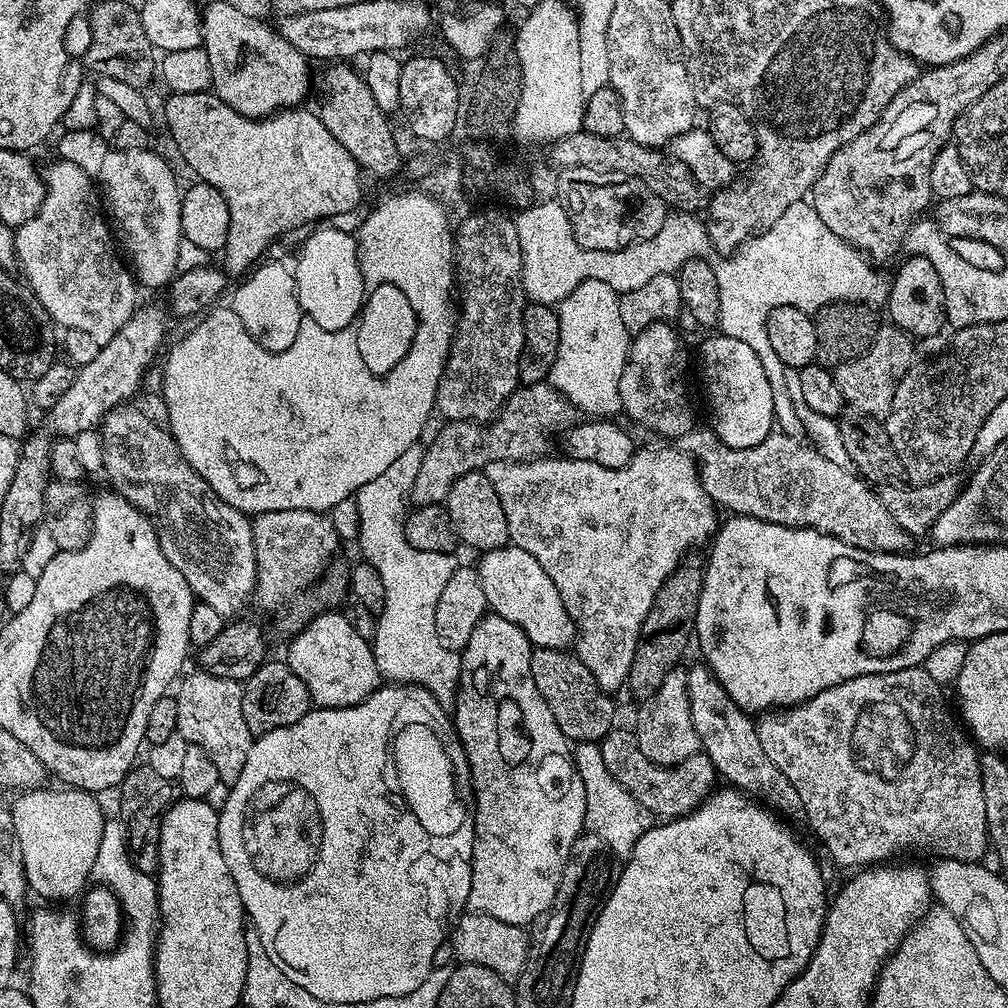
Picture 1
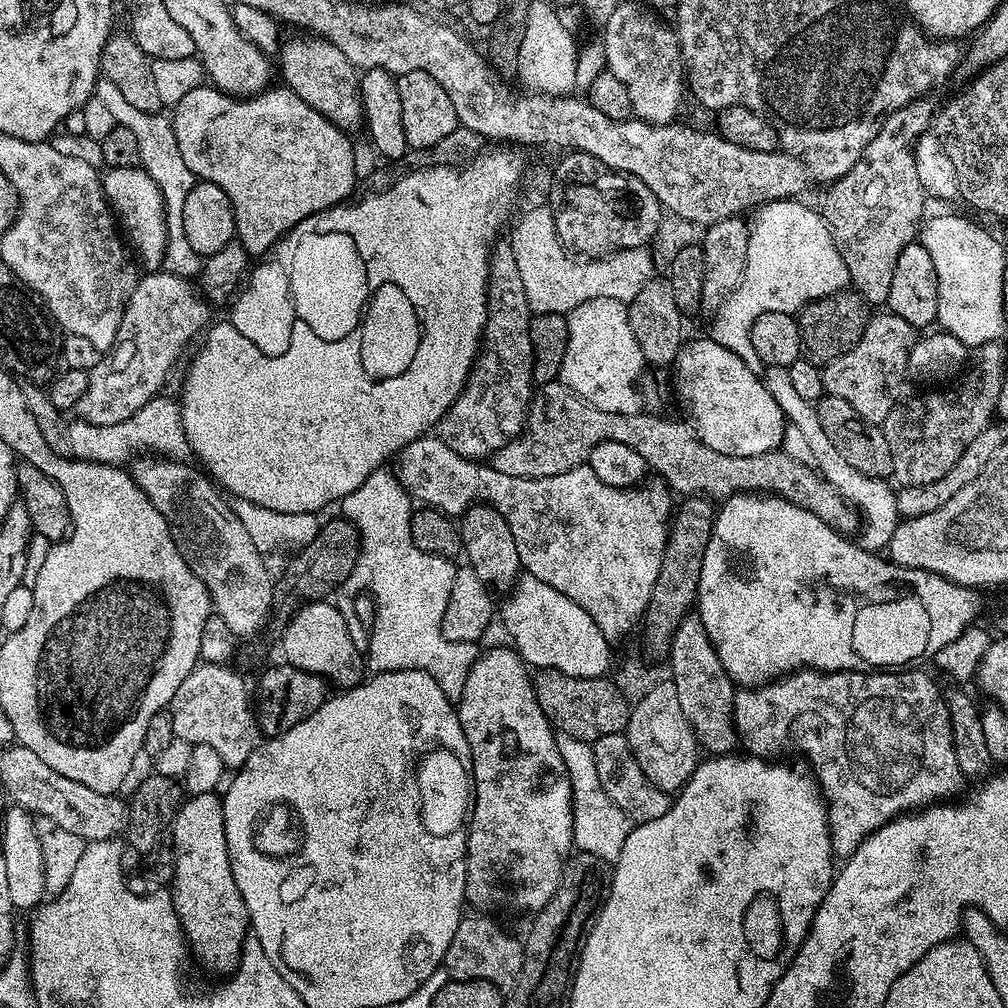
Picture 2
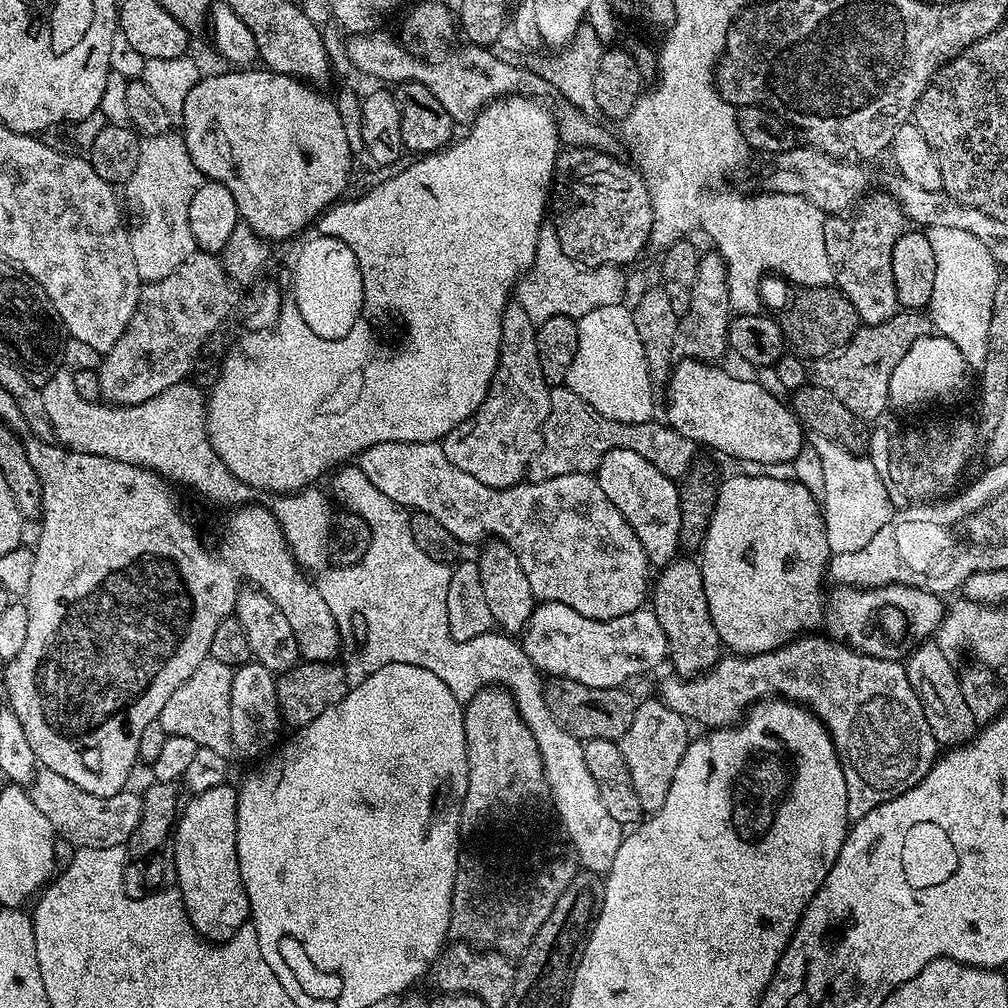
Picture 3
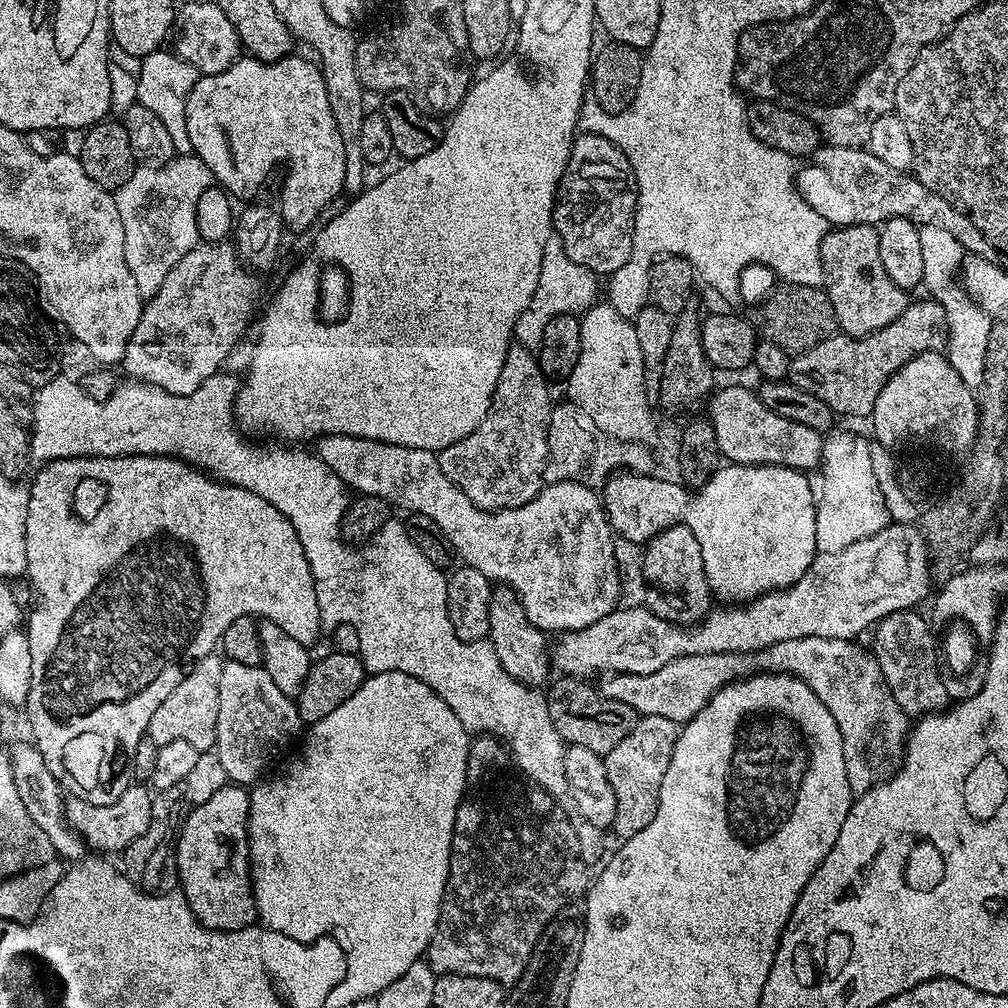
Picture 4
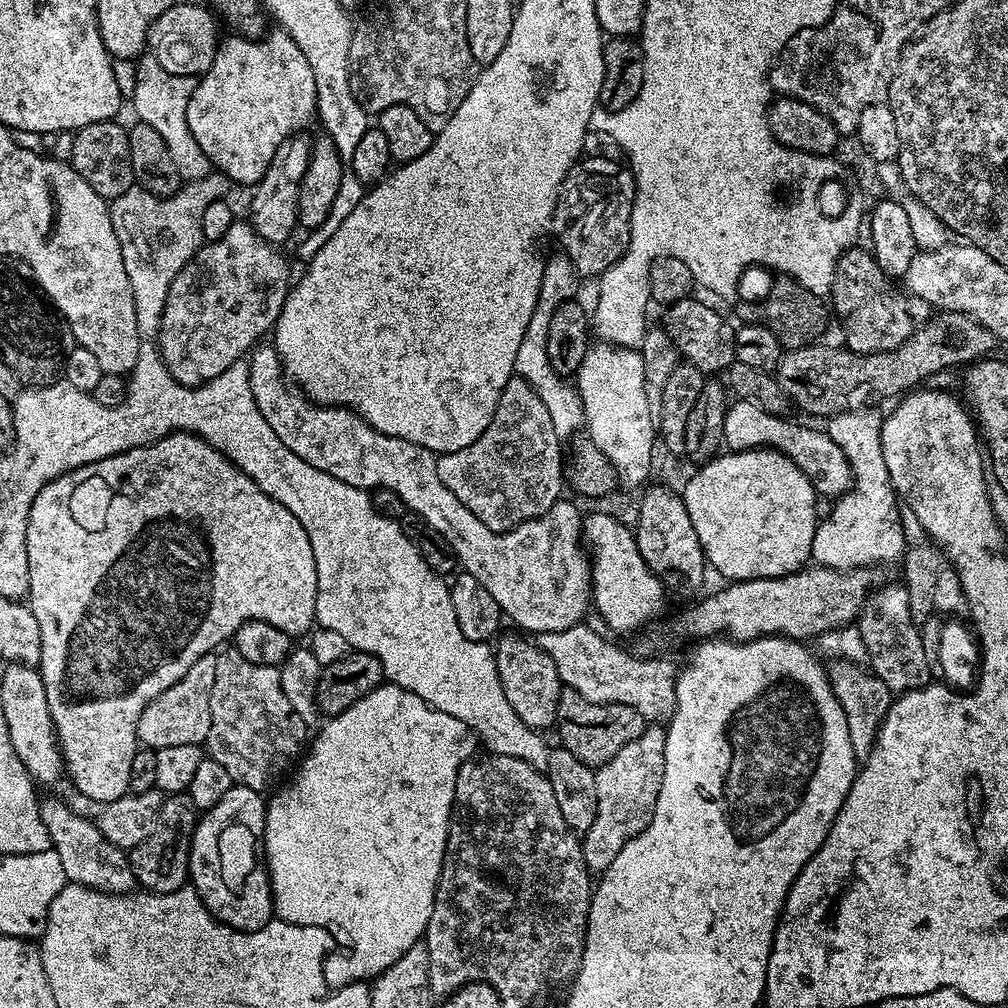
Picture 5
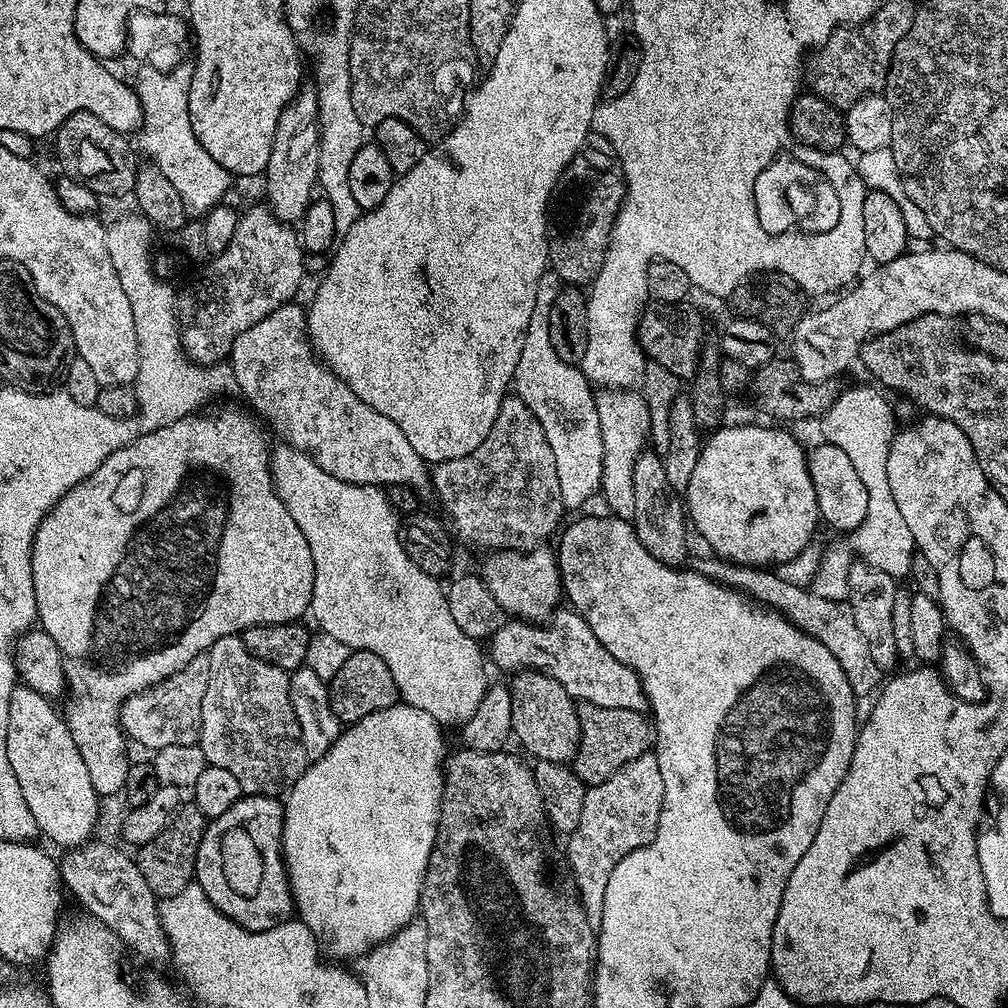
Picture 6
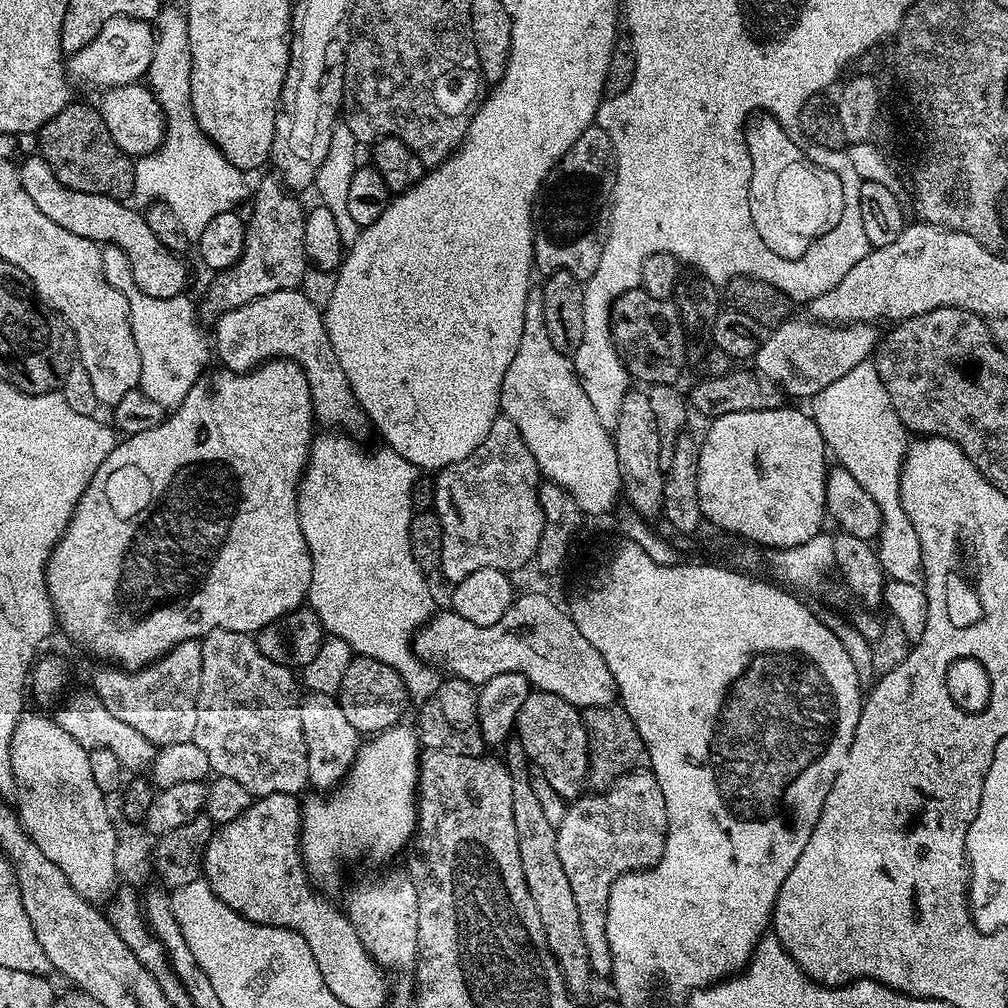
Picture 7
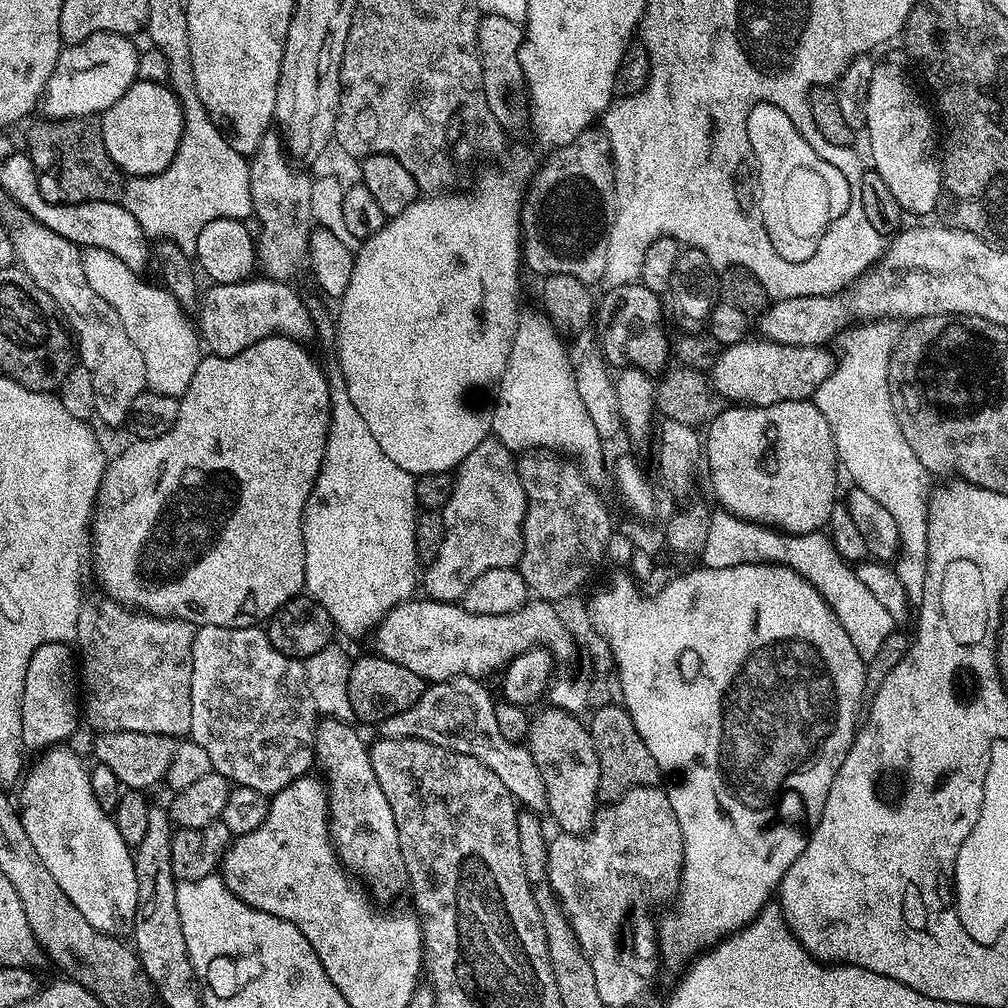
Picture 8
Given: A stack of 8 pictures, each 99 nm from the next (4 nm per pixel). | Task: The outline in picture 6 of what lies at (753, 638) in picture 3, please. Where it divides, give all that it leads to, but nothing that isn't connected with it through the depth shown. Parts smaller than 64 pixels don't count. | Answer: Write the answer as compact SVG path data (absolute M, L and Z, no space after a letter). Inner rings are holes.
M732 424L729 428L720 426L711 433L712 436L703 441L698 458L698 466L694 466L694 475L690 477L690 486L686 493L686 516L690 521L691 527L700 531L700 536L717 552L719 559L724 562L743 565L757 566L778 566L784 564L787 560L792 560L808 543L812 540L812 535L816 532L816 524L820 520L820 511L818 502L814 494L814 482L810 482L808 473L808 458L806 448L803 448L790 433L787 427L772 426L776 428L767 428L764 424Z

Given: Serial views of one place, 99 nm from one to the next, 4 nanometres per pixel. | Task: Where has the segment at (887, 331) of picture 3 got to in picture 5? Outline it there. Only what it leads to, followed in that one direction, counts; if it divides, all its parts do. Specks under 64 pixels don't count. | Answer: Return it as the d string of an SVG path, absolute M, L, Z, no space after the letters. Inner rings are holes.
M937 311L931 320L920 325L916 333L893 352L858 354L851 352L847 346L839 347L823 348L820 342L816 342L781 355L774 375L795 407L797 404L802 411L822 418L856 409L871 409L878 405L879 400L899 397L923 385L927 376L943 368L952 368L955 364L966 366L991 357L998 341L989 328L965 312Z

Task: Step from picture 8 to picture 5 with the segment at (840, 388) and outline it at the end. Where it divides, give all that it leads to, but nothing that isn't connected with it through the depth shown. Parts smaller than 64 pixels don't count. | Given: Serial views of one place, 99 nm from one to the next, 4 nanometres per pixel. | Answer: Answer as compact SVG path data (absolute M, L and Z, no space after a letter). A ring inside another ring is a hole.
M872 408L842 412L839 417L842 420L842 436L850 436L850 453L847 454L847 461L851 464L852 486L858 489L862 498L852 498L852 534L830 534L832 538L820 538L820 534L815 534L814 542L811 544L811 559L819 567L834 568L847 572L853 568L875 564L874 562L878 560L899 561L903 557L905 544L900 516L900 502L889 480L886 462L883 461L881 444L883 417L881 413L876 413L876 410Z

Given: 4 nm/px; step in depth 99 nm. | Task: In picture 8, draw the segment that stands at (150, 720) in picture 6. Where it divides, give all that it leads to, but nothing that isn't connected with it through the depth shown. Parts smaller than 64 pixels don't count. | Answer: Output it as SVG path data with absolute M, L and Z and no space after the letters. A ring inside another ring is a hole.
M99 595L81 603L74 641L78 649L82 712L86 720L100 728L96 730L104 732L187 737L190 733L192 643L196 628L185 620L137 614L127 604Z

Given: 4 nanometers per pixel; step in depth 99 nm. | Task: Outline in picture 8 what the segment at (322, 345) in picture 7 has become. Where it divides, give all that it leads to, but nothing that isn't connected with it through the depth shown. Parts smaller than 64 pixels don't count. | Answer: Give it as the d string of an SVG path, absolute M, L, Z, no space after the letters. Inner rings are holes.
M249 278L237 284L212 284L198 304L198 332L211 355L233 356L267 336L288 336L308 342L314 336L308 304L291 287L291 283L267 278Z

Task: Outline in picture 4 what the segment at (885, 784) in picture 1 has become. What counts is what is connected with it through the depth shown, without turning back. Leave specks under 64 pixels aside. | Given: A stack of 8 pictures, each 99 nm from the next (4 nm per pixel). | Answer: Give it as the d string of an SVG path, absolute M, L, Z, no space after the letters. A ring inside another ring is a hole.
M786 638L786 642L774 642L765 648L754 652L723 652L722 654L690 654L678 658L674 662L666 662L662 670L654 670L654 674L626 674L625 672L613 672L605 675L598 687L606 698L614 698L618 702L626 702L640 716L657 716L658 718L670 718L677 726L683 726L689 720L693 720L708 705L708 699L715 692L727 688L729 683L753 674L761 672L787 672L797 676L834 714L834 722L838 722L838 730L842 730L842 754L846 762L846 778L850 778L850 786L853 793L868 792L876 787L881 780L889 775L888 760L901 755L902 738L910 732L910 718L898 706L894 700L894 694L890 692L890 686L886 684L886 678L882 676L882 670L878 666L875 656L867 647L859 648L859 643L850 640L835 640L834 638Z

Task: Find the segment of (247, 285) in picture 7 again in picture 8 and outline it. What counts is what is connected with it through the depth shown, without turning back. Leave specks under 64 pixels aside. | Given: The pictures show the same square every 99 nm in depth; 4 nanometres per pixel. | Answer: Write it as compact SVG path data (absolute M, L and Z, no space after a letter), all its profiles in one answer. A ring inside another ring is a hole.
M270 130L258 142L258 150L252 153L248 169L250 170L250 194L252 195L252 211L254 220L260 223L261 232L255 237L256 259L259 267L264 268L263 275L269 280L291 281L292 275L299 270L300 264L305 263L308 255L308 239L314 227L312 207L310 206L310 194L312 193L313 177L307 176L299 167L290 163L286 155L283 139L276 130Z

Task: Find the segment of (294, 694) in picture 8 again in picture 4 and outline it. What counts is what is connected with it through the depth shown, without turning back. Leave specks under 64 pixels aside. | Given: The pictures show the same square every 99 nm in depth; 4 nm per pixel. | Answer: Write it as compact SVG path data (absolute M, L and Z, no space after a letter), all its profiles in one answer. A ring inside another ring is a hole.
M227 661L222 670L222 682L218 684L218 708L214 750L218 758L222 758L222 766L229 781L234 784L255 785L269 771L267 768L292 743L297 743L302 732L295 699L282 694L282 690L274 686L274 681L263 666L242 666L242 662Z

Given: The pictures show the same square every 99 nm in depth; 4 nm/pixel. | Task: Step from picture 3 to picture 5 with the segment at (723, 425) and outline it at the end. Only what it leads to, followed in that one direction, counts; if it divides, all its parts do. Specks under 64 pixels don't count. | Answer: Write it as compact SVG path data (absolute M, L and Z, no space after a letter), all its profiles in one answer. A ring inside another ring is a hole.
M736 400L729 403L725 416L724 444L731 451L745 452L748 448L772 448L781 452L806 478L811 482L817 497L841 497L851 485L851 464L847 461L847 454L838 446L830 434L823 427L811 428L808 424L795 424L788 416L775 416L762 406L754 406L754 402Z

